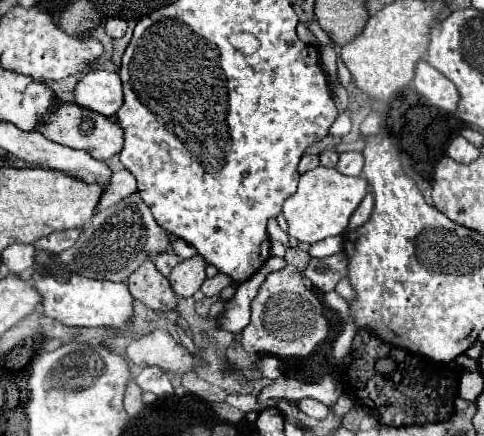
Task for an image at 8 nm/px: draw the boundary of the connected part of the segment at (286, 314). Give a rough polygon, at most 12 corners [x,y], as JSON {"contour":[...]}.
{"contour":[[295,266],[271,272],[241,332],[245,352],[307,356],[321,300]]}

